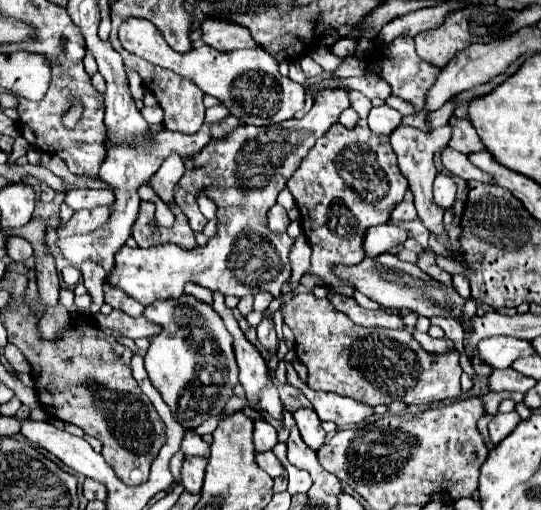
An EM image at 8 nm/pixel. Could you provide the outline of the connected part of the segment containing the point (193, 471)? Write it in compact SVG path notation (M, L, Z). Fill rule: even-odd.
M199 456L185 458L183 460L181 476L183 476L183 486L185 486L187 492L191 492L191 494L199 494L201 492L205 466L207 466L207 460L205 458L199 458Z

